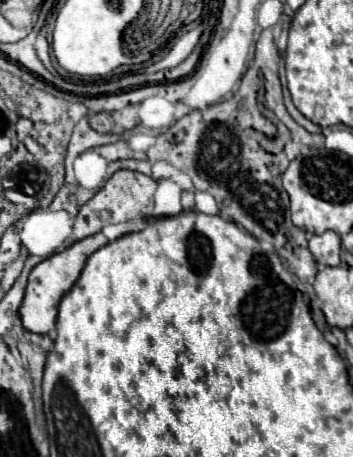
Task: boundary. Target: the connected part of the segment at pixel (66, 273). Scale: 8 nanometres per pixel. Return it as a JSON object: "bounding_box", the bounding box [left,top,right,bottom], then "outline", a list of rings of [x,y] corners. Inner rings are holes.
{"bounding_box":[21,232,109,334],"outline":[[[97,232],[93,236],[87,236],[71,246],[67,246],[63,252],[57,252],[45,260],[41,260],[29,274],[29,284],[27,284],[27,292],[25,292],[25,300],[21,304],[21,320],[23,320],[23,326],[29,330],[29,332],[37,332],[37,334],[47,334],[55,328],[55,320],[57,320],[57,312],[59,312],[59,302],[61,298],[73,288],[75,280],[79,278],[81,270],[83,270],[83,264],[85,260],[95,252],[99,250],[101,246],[105,246],[109,240]]]}

